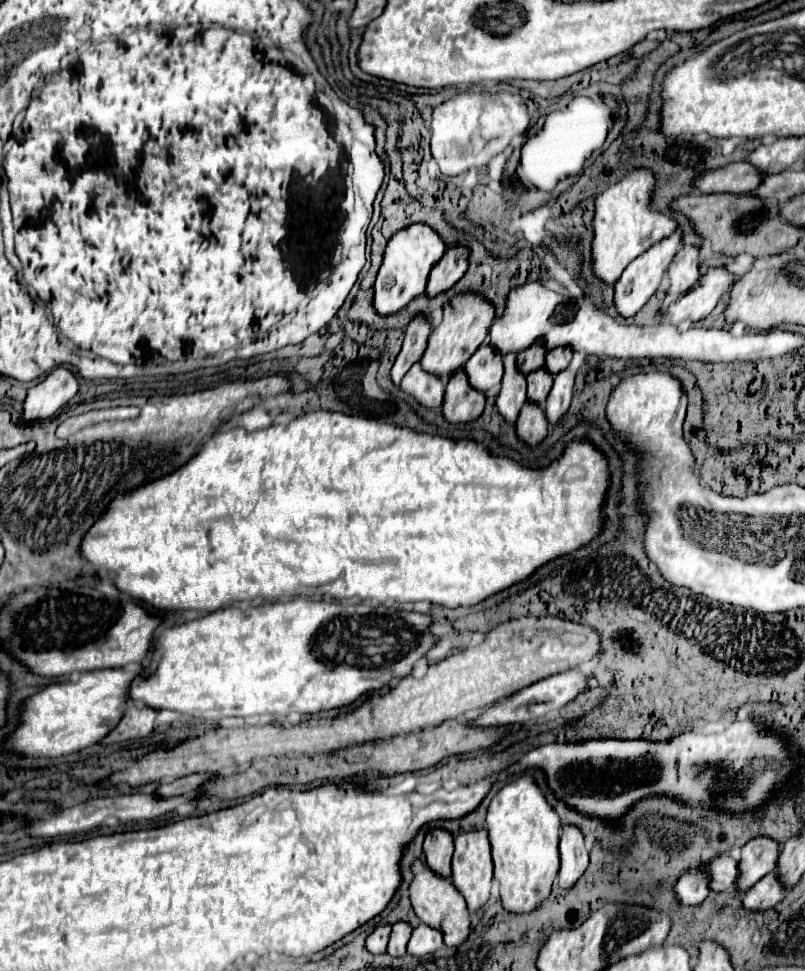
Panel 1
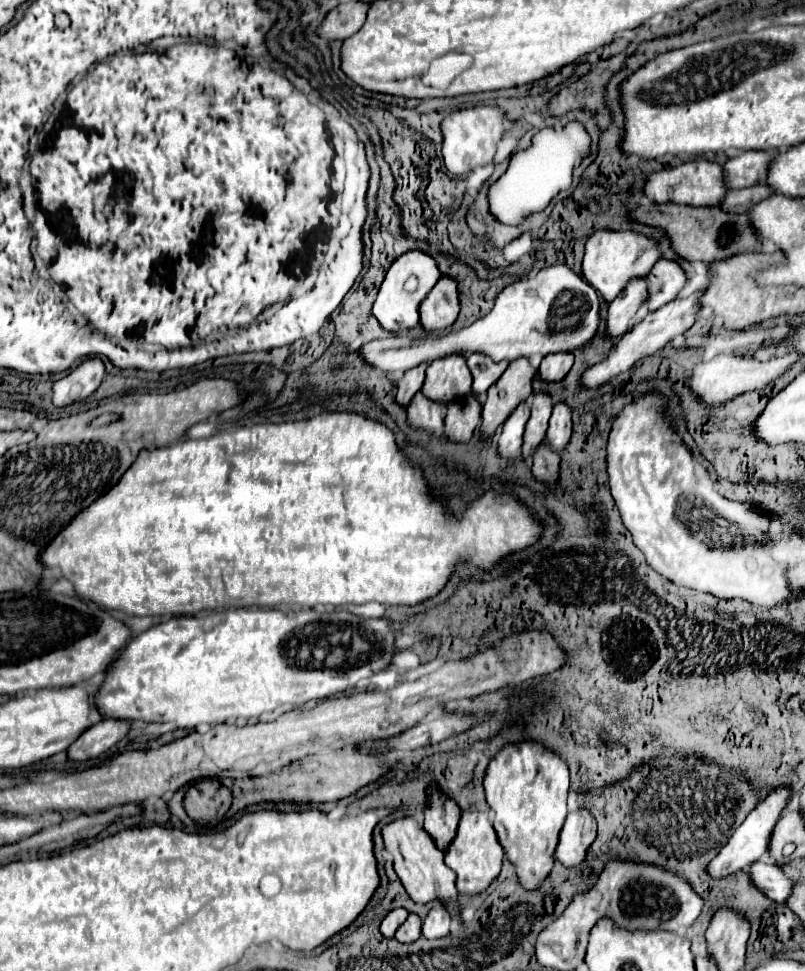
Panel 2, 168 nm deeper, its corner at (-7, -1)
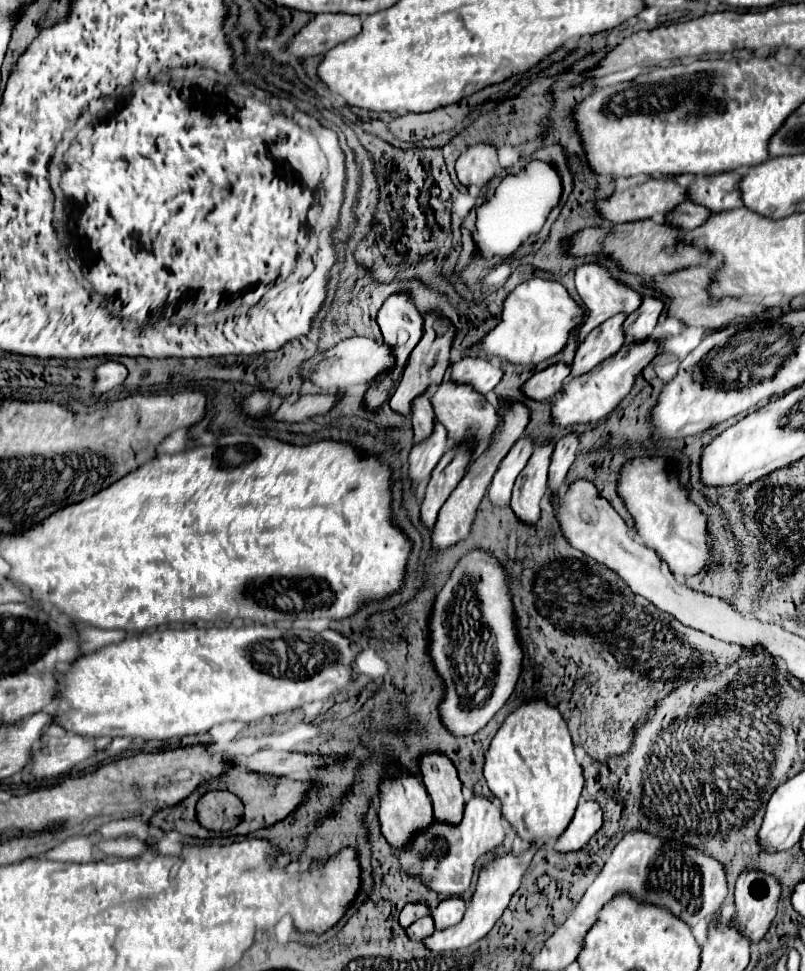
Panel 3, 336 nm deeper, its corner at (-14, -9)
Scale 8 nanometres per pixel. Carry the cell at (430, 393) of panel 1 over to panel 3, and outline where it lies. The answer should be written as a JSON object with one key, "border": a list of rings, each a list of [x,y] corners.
{"border":[[[435,421],[435,431],[423,443],[413,443],[409,455],[409,477],[415,485],[423,485],[443,453],[447,451],[447,431],[441,423]]]}

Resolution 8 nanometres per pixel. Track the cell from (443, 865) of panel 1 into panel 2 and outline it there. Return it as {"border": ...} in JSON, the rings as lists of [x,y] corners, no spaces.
{"border":[[[436,783],[428,785],[426,795],[428,795],[428,801],[424,807],[424,815],[426,815],[424,829],[432,835],[434,843],[440,849],[446,849],[456,835],[456,827],[462,811],[452,797],[448,797],[438,789]]]}

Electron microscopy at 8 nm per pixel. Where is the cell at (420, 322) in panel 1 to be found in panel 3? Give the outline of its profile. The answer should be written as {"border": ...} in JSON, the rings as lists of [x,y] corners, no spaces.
{"border":[[[427,391],[423,395],[419,395],[419,399],[415,399],[415,403],[411,403],[411,415],[409,415],[409,419],[411,419],[411,425],[413,425],[415,441],[423,441],[425,437],[431,435],[435,415],[433,415]]]}

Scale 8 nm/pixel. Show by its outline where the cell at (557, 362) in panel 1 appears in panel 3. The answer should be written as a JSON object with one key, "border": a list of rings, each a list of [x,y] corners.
{"border":[[[555,363],[555,365],[549,365],[547,369],[535,373],[525,385],[523,385],[523,391],[525,395],[529,395],[531,399],[535,401],[543,401],[543,399],[551,399],[557,391],[563,389],[563,383],[565,379],[569,377],[571,369],[569,365],[565,363]]]}

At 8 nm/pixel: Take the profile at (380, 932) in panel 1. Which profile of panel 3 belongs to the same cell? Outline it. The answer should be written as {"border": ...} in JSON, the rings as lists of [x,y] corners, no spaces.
{"border":[[[409,903],[405,905],[405,909],[399,915],[399,923],[403,929],[407,929],[411,923],[415,923],[417,919],[429,915],[429,907],[425,903]]]}

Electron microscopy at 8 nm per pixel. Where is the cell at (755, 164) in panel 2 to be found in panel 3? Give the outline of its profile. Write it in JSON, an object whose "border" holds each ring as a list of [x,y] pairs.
{"border":[[[735,171],[697,177],[689,185],[689,199],[693,203],[709,207],[711,211],[729,211],[735,207],[743,207],[735,183],[739,183],[739,173]]]}

